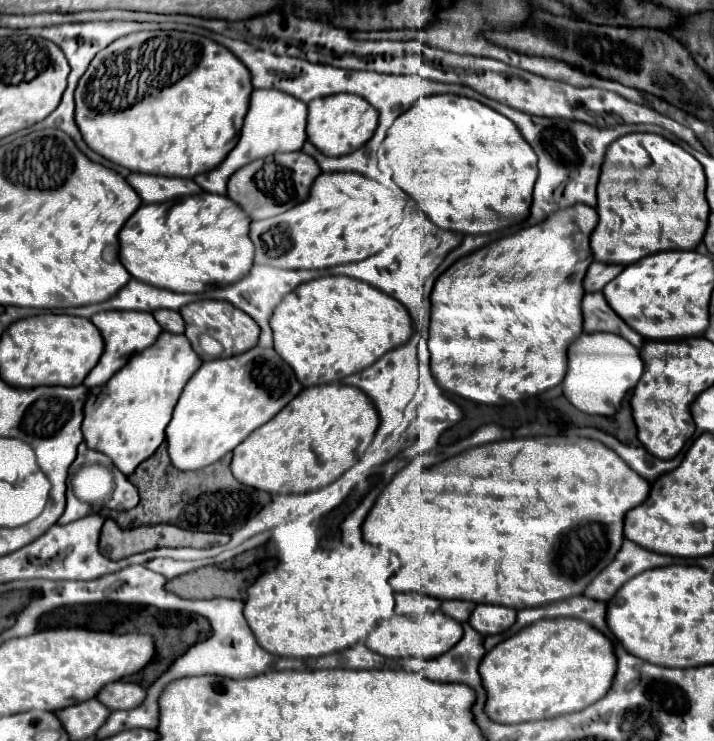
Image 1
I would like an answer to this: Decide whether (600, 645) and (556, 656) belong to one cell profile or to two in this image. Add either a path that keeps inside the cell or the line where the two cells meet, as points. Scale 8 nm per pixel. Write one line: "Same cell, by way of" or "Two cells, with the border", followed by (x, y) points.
Same cell, by way of (578, 650)

